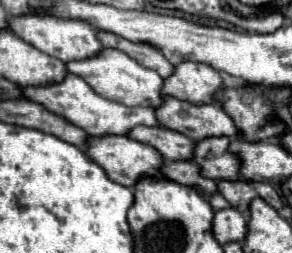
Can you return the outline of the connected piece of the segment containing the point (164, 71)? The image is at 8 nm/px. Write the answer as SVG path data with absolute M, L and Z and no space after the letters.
M100 32L100 40L104 40L104 48L116 48L116 50L128 54L140 66L156 70L162 78L168 78L174 72L174 66L156 48L152 48L148 44L136 44L136 42L124 40L116 34L110 34L110 32Z

